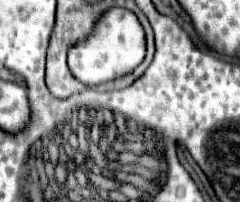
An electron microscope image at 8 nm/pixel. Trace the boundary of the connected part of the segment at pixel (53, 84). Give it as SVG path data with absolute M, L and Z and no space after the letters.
M47 49L47 87L57 99L83 91L67 67L67 49Z

